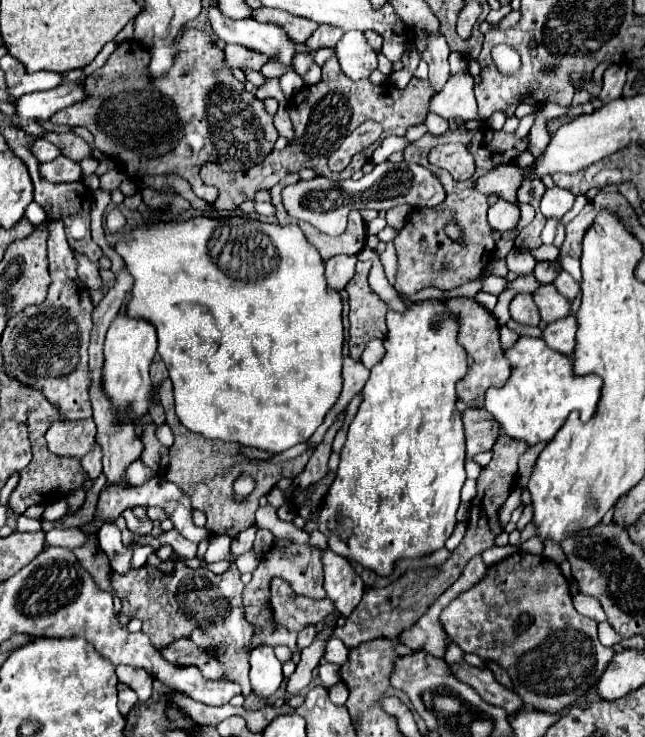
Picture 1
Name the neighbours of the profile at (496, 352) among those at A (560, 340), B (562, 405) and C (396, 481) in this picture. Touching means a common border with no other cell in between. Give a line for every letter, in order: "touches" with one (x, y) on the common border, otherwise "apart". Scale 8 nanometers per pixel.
A: apart
B: touches (504, 383)
C: touches (460, 344)

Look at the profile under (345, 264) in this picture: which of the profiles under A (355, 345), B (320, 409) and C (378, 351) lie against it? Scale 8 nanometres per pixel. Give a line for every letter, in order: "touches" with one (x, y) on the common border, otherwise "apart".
A: touches (353, 275)
B: touches (326, 281)
C: apart

